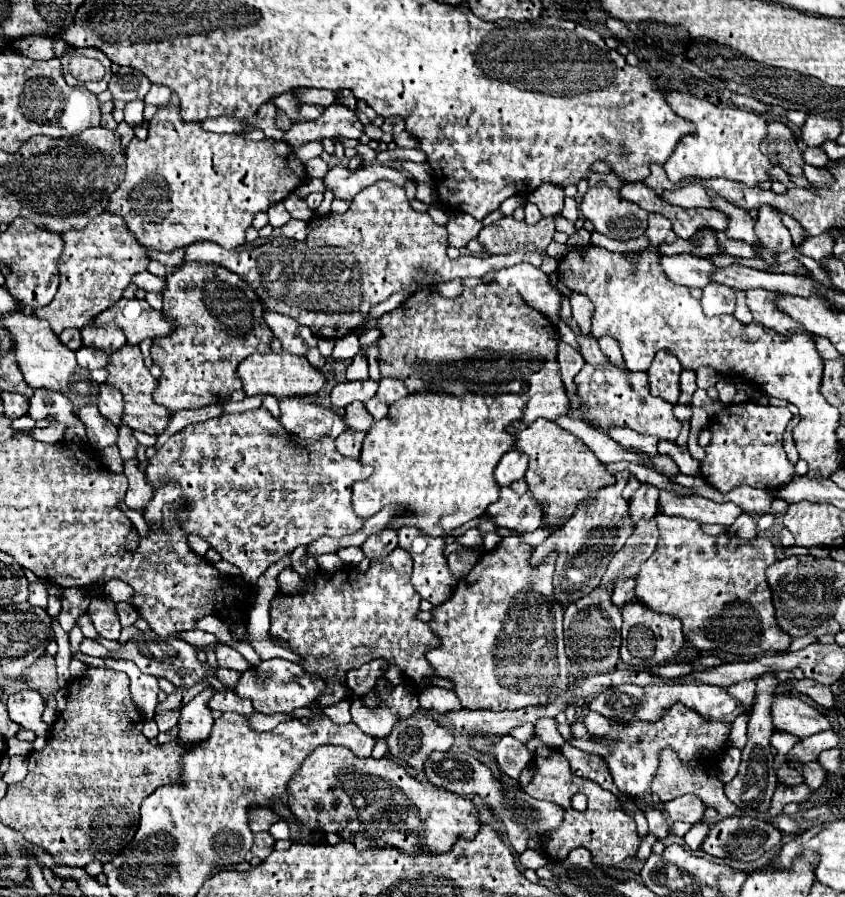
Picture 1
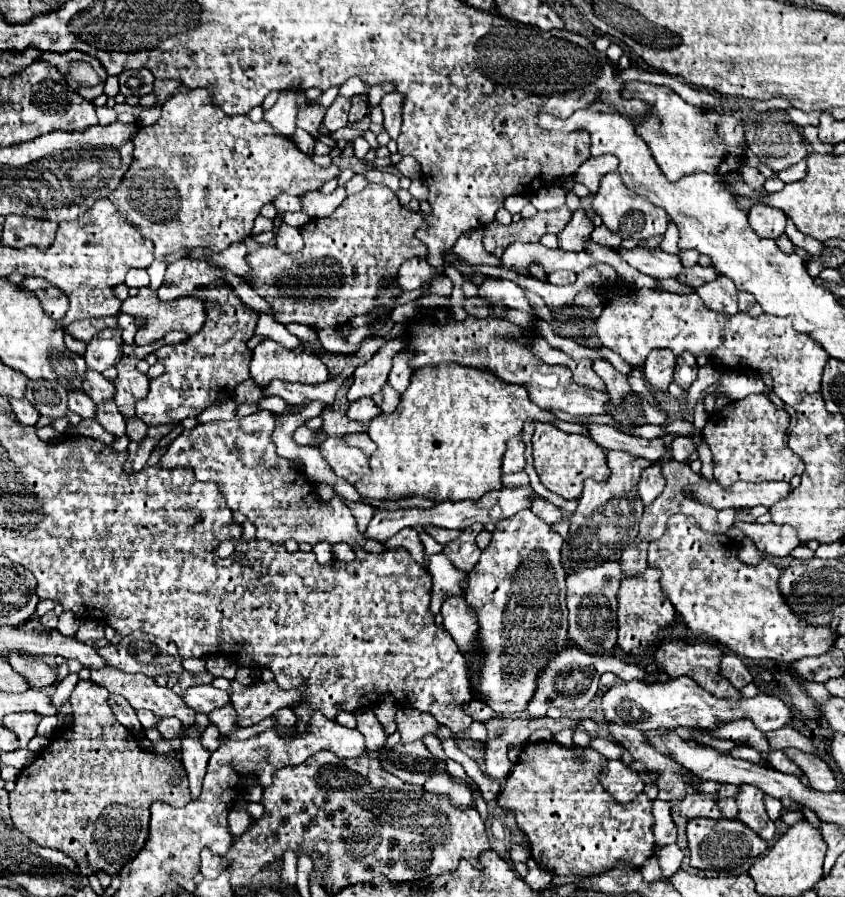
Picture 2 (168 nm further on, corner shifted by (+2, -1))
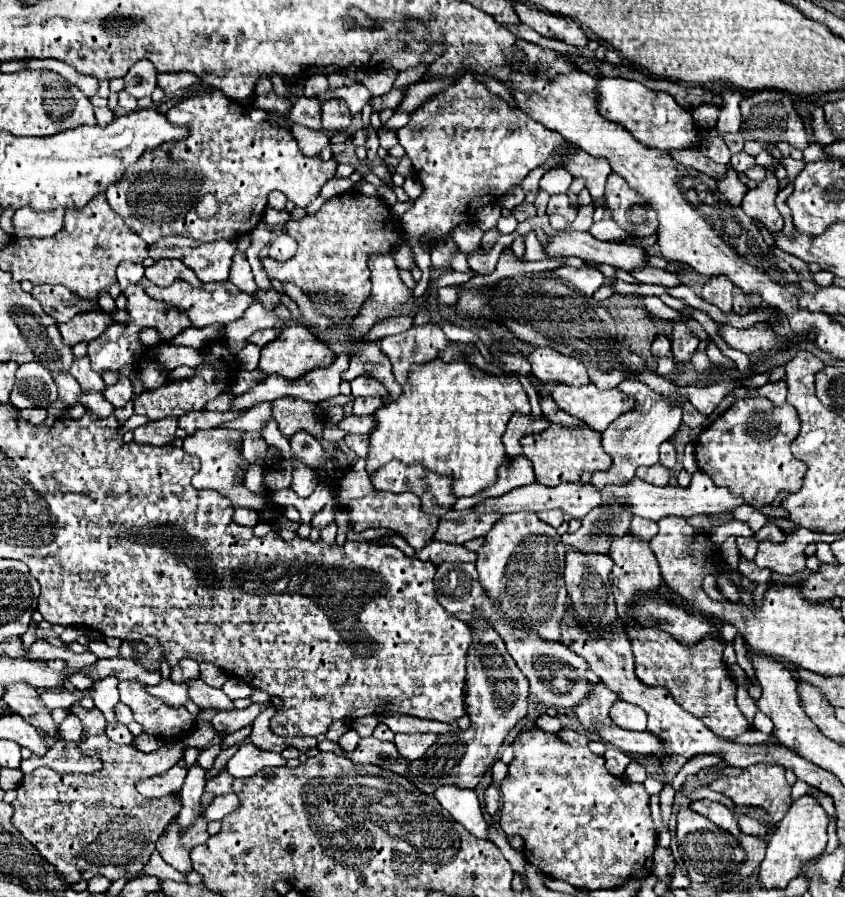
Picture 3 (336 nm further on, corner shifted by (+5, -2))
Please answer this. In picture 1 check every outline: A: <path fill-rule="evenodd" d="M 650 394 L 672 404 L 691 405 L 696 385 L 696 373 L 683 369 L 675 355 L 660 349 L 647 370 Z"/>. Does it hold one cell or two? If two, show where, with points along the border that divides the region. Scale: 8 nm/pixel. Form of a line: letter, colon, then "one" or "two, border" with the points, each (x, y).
A: two, border (683, 369), (679, 375), (678, 402)

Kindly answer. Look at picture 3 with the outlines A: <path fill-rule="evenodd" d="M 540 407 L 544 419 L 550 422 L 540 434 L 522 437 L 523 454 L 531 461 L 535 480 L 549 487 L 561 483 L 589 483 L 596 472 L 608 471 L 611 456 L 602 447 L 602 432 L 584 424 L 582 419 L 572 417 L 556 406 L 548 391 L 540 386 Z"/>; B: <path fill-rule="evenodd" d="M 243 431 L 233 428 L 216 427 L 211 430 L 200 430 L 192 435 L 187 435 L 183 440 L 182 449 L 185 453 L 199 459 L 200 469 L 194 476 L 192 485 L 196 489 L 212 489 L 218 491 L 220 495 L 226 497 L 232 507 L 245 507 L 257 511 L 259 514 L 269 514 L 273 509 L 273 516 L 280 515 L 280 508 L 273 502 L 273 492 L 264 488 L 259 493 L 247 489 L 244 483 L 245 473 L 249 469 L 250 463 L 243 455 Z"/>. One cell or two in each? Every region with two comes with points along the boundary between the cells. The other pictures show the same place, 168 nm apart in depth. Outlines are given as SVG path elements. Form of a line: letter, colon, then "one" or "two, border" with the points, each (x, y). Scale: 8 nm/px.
A: two, border (550, 423), (566, 426), (583, 425)
B: one

